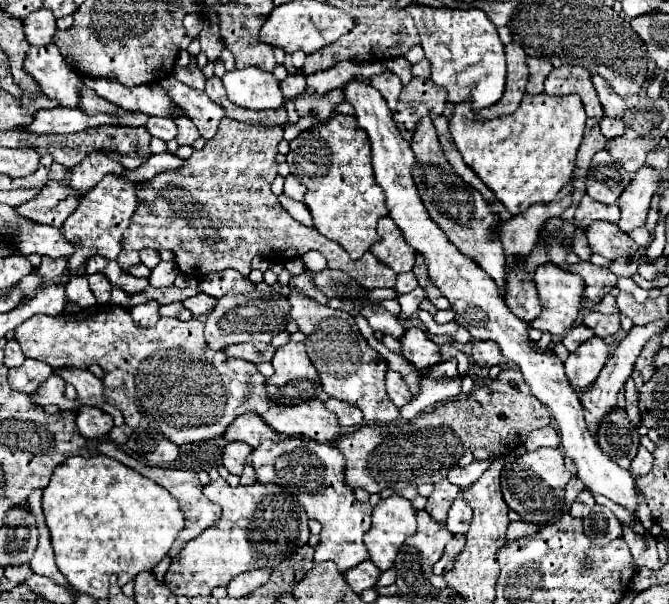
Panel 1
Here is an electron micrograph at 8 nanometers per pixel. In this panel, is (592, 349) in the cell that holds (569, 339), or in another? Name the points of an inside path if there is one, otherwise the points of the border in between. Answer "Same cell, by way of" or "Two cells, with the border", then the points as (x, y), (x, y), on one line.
Two cells, with the border (570, 353), (574, 352), (581, 344), (583, 344), (583, 342), (586, 342), (587, 340), (594, 338), (596, 335)

